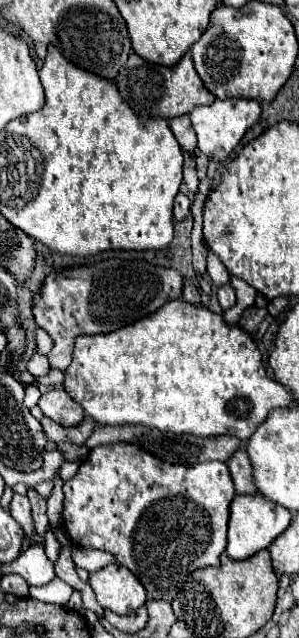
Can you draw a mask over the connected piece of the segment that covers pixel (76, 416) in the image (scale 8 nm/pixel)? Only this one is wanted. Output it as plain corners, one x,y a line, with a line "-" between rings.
64,389
48,391
46,395
40,397
38,405
46,417
50,417
52,421
56,421
64,427
74,427
74,425
82,423
82,419
84,419
84,411
76,407
78,403
74,403

